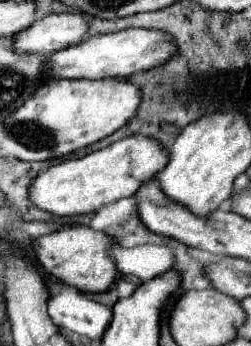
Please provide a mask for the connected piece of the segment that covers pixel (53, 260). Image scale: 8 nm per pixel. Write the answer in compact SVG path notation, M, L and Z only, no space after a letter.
M77 224L35 238L31 242L31 250L35 260L43 266L43 270L49 272L59 282L75 286L81 292L105 292L117 278L117 266L107 254L111 244L113 240L107 234Z

